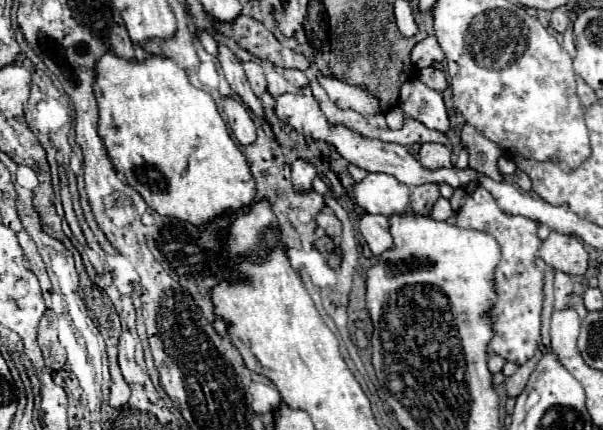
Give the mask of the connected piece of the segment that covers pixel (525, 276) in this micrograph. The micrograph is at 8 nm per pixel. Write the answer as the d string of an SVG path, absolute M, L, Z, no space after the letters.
M481 186L471 192L457 212L457 226L483 230L497 238L503 258L495 272L495 282L499 290L499 302L495 304L495 336L491 340L491 352L511 360L515 364L523 364L533 358L537 350L537 342L541 340L541 310L543 310L543 278L547 272L547 264L539 258L537 250L541 240L537 236L537 222L531 222L523 216L509 216L499 210L495 198Z

